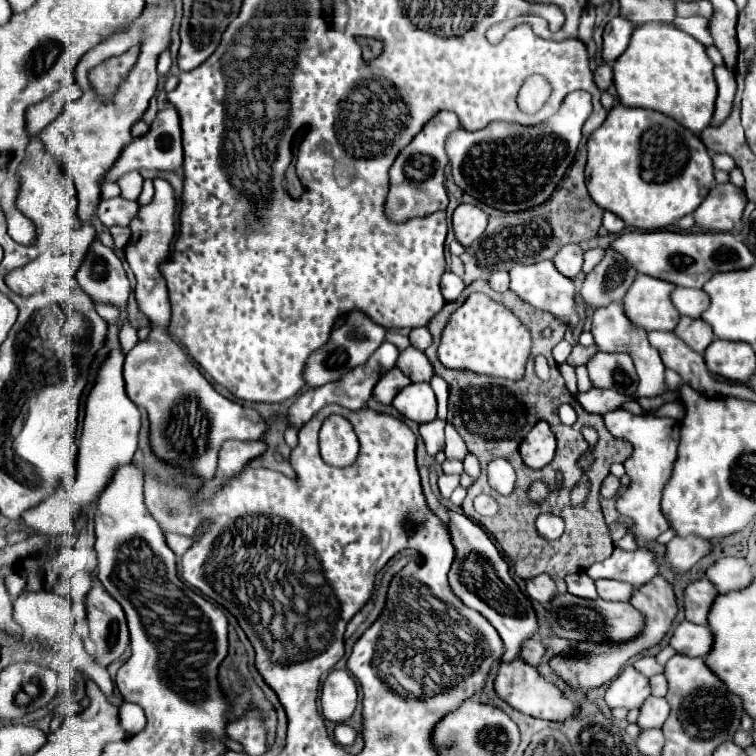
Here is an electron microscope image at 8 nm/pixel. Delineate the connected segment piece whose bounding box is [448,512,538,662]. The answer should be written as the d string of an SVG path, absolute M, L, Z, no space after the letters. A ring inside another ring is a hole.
M450 512L448 526L452 532L452 542L456 546L456 562L452 564L452 570L448 574L452 590L462 598L464 604L484 614L488 622L498 630L506 648L502 660L512 662L520 658L522 644L538 632L538 616L532 602L522 594L522 590L510 576L508 562L502 558L500 550L494 546L492 538L482 526L458 512Z

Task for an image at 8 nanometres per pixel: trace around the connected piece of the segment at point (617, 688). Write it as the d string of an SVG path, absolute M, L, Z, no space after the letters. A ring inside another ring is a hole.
M624 666L624 670L612 680L606 690L606 704L610 708L624 706L628 710L640 708L650 696L650 680L642 676L634 666Z

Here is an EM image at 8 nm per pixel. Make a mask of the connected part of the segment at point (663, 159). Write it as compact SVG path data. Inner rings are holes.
M616 102L604 124L588 138L586 182L600 208L614 212L628 226L660 230L700 206L714 186L714 166L702 140L674 118Z

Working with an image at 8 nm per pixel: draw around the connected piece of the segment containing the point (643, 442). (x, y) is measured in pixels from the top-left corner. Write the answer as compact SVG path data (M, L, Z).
M616 410L608 412L604 416L606 428L610 430L612 436L628 440L634 446L632 456L624 462L626 474L632 478L632 484L628 486L626 492L622 492L616 498L616 508L622 516L632 518L632 532L636 540L640 538L658 538L662 532L670 528L668 518L662 514L660 500L662 500L662 490L666 482L672 476L672 464L678 454L678 440L680 440L680 426L678 420L674 418L642 418L634 416L626 410Z

